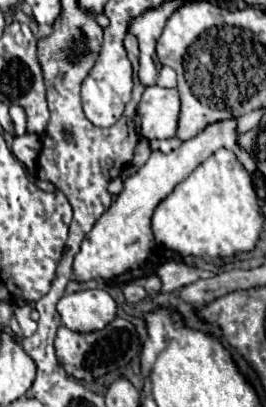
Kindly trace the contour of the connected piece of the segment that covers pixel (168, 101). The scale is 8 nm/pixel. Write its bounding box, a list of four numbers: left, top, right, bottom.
[135,86,179,138]

